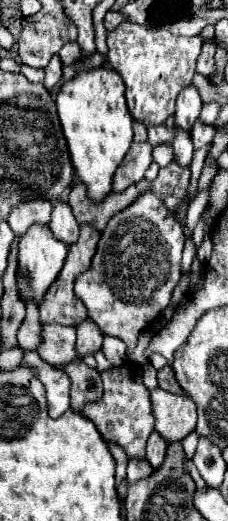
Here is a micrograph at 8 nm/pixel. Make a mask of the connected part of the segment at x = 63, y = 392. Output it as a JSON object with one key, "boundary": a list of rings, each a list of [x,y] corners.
{"boundary":[[[24,352],[22,364],[30,364],[38,368],[38,378],[46,388],[46,398],[48,398],[48,414],[52,418],[62,416],[70,408],[70,386],[68,386],[68,376],[60,372],[60,368],[48,366],[36,356],[36,352]]]}

